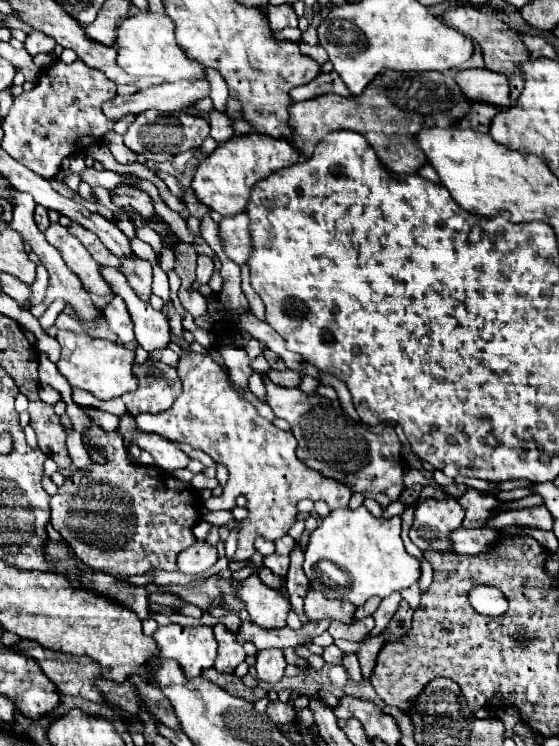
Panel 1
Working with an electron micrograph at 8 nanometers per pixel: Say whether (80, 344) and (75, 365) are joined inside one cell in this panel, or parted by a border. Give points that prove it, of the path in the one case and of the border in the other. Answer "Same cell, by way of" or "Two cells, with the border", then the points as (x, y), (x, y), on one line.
Same cell, by way of (84, 355)

